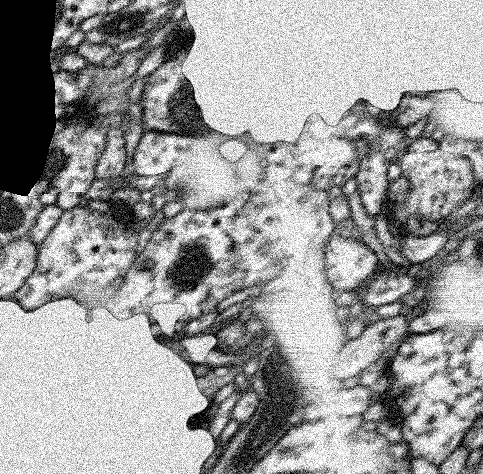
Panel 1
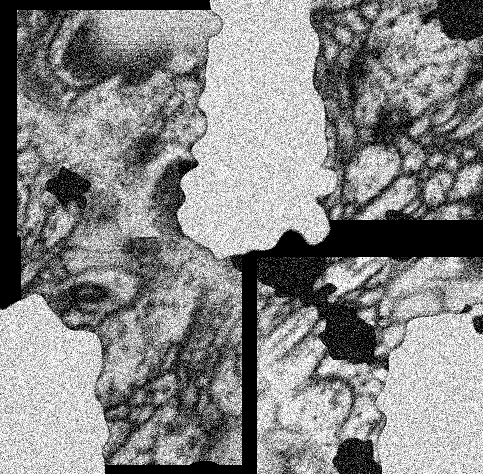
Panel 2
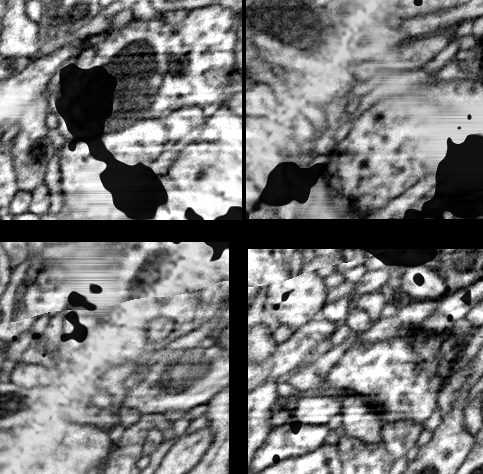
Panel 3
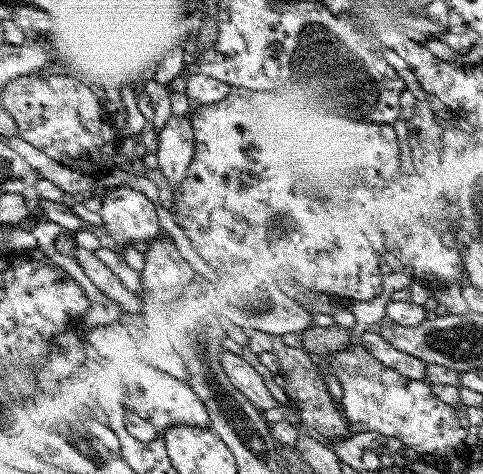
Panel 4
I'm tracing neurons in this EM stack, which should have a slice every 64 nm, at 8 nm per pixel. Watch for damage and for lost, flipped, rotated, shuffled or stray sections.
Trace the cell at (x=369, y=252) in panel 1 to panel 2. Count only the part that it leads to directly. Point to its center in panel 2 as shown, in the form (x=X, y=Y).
(x=372, y=167)

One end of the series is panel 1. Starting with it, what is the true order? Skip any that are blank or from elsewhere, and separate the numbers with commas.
1, 4, 3, 2

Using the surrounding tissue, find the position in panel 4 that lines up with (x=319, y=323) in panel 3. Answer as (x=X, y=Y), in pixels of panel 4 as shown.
(x=101, y=251)

